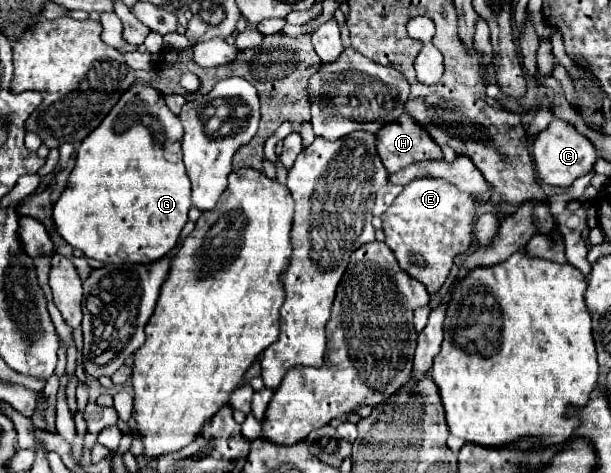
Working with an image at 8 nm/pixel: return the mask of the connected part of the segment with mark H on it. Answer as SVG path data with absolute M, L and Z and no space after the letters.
M401 114L401 118L385 124L377 132L377 152L389 174L415 162L443 158L441 148L407 114Z

